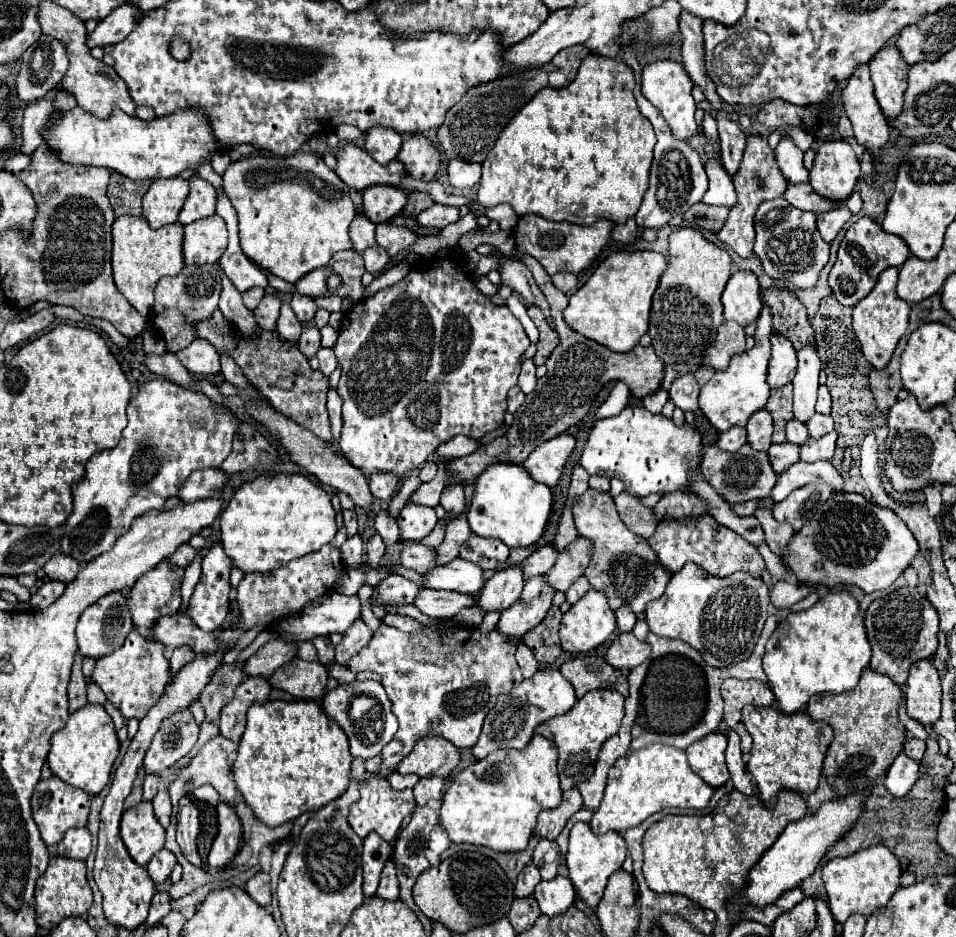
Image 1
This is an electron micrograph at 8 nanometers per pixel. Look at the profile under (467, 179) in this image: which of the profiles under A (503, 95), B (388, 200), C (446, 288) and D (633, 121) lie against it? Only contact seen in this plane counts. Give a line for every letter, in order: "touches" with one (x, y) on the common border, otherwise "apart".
A: touches (465, 161)
B: apart
C: apart
D: touches (481, 173)

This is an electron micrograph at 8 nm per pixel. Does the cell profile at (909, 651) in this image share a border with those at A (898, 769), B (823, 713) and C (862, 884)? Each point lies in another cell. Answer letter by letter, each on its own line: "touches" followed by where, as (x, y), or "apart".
A: apart
B: touches (884, 675)
C: apart

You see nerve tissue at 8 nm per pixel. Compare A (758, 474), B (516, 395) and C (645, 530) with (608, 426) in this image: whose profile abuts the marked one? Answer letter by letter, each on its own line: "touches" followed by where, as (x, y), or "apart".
A: touches (700, 461)
B: apart
C: touches (630, 494)

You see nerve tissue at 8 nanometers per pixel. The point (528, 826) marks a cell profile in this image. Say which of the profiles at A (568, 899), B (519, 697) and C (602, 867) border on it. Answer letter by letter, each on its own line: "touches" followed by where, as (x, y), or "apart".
A: apart
B: touches (507, 748)
C: apart

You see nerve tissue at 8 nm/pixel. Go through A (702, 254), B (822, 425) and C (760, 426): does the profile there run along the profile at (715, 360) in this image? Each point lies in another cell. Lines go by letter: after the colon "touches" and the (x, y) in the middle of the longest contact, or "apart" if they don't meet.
A: touches (713, 343)
B: apart
C: apart

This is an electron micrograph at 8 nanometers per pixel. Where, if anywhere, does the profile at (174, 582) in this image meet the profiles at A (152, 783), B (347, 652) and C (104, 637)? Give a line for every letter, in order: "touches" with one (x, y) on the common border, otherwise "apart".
A: apart
B: apart
C: touches (129, 609)

